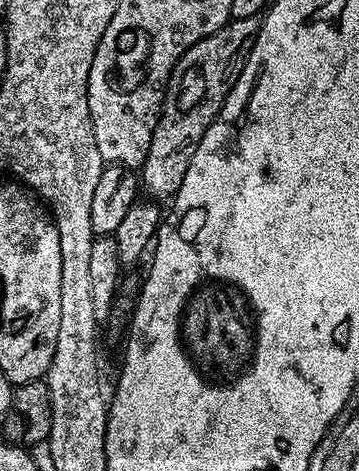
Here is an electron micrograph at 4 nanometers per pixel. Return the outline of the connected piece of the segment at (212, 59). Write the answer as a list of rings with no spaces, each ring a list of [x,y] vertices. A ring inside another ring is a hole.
[[[235,17],[226,25],[219,27],[211,35],[196,41],[184,55],[175,63],[169,76],[169,84],[165,87],[165,99],[161,102],[161,115],[157,118],[157,126],[151,135],[151,147],[147,147],[147,159],[139,167],[139,185],[145,189],[150,198],[165,197],[171,199],[179,191],[183,183],[183,175],[187,175],[187,166],[191,164],[191,155],[195,155],[195,147],[203,139],[207,127],[219,115],[231,87],[239,79],[243,67],[253,50],[257,32],[261,26],[261,17]]]

